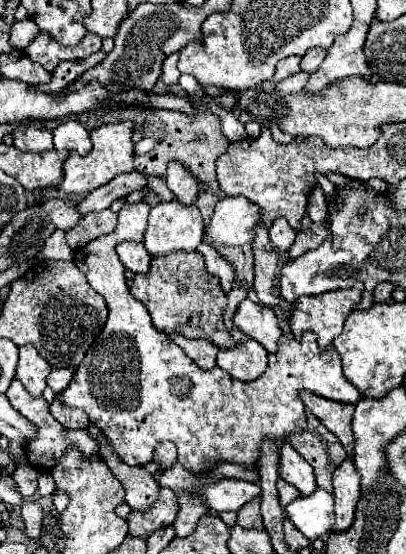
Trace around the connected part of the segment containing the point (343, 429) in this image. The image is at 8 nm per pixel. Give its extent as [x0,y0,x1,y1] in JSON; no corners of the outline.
[301,391,355,455]

